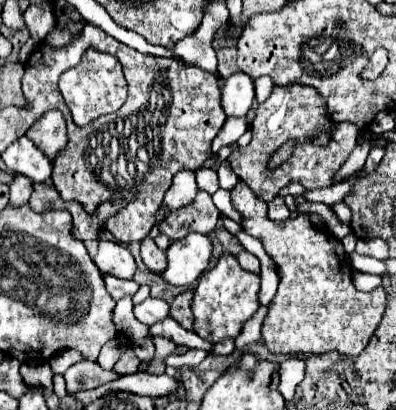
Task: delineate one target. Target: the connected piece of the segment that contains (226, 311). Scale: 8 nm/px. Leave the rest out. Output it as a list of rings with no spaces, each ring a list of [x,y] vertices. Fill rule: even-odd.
[[[233,255],[219,257],[219,263],[211,271],[203,273],[195,289],[195,297],[191,303],[195,315],[195,333],[209,341],[217,341],[223,337],[237,337],[241,333],[243,323],[259,309],[257,293],[259,293],[259,275],[241,269],[237,257]]]

